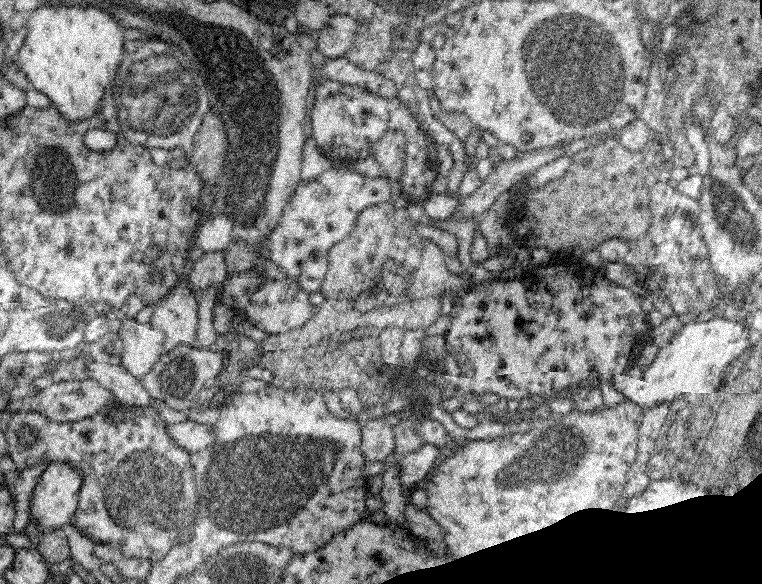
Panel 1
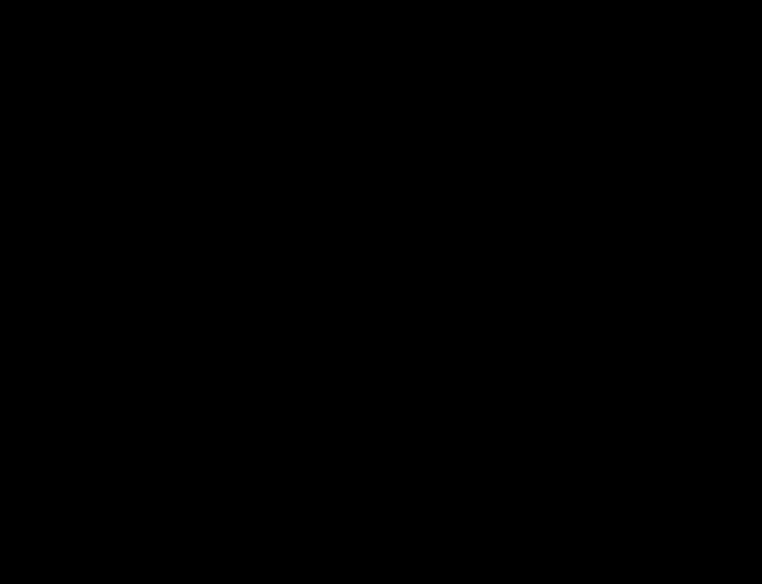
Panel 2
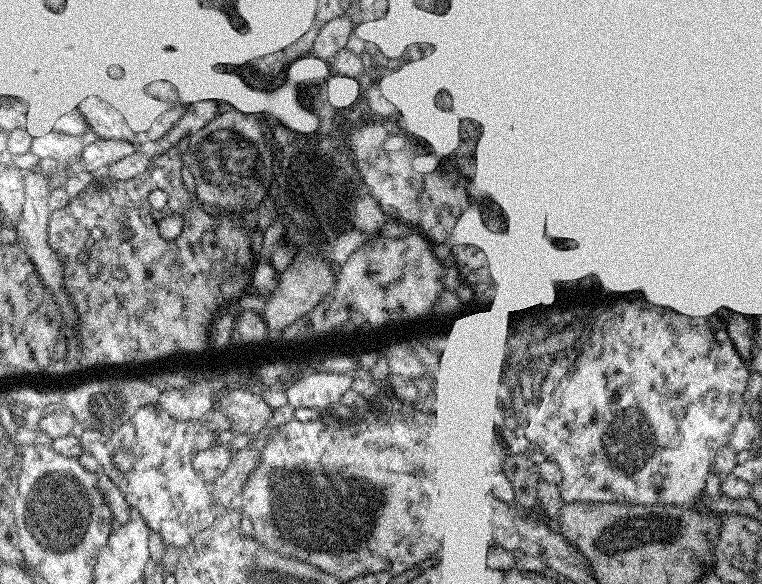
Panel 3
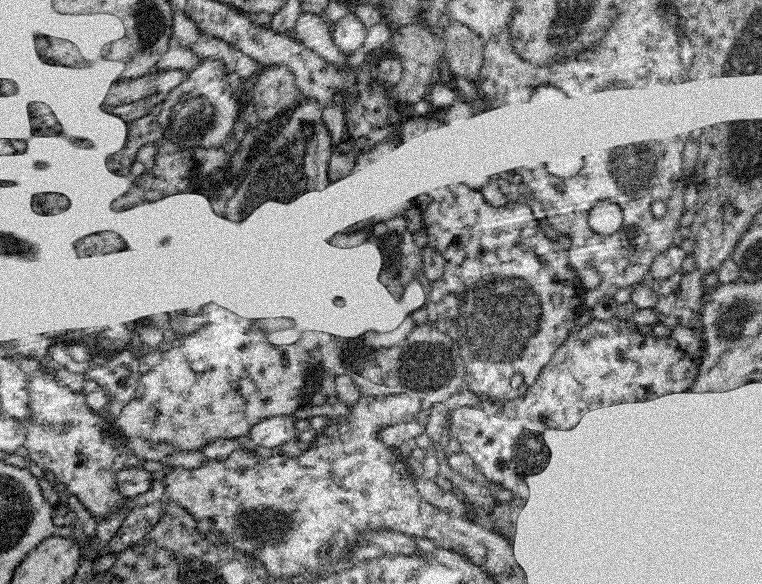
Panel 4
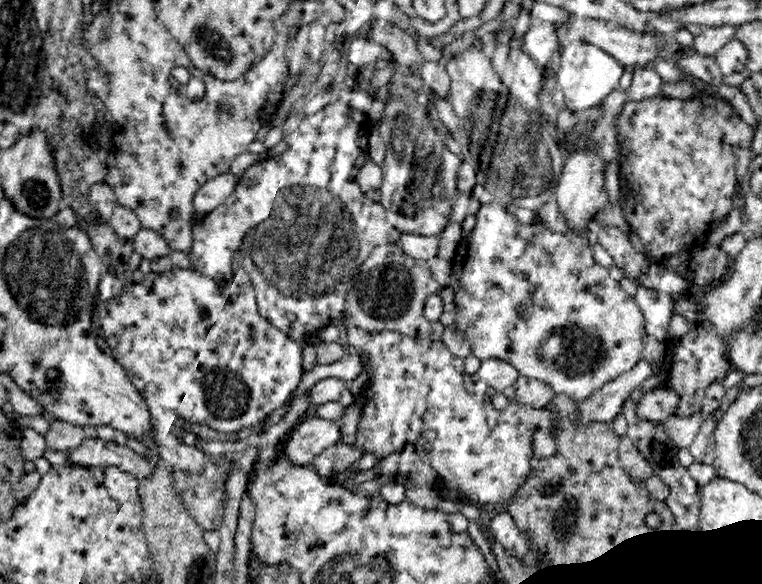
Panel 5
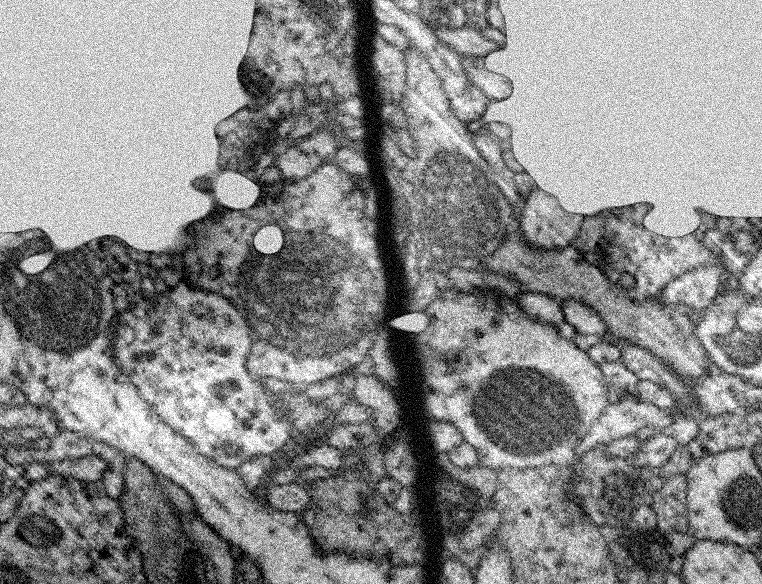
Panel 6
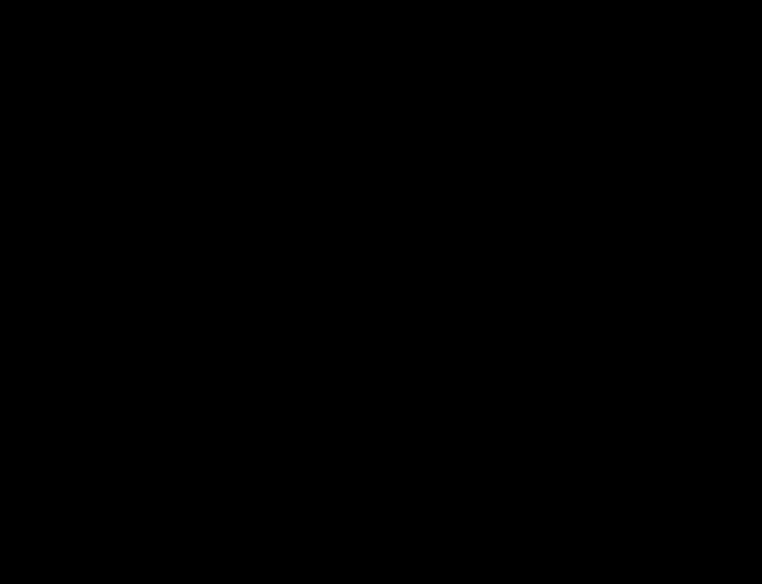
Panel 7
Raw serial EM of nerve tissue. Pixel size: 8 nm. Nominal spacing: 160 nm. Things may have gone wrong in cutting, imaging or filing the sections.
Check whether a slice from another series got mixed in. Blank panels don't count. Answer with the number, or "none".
none

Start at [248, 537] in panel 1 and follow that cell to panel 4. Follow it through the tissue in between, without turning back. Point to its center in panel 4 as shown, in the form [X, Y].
[293, 511]

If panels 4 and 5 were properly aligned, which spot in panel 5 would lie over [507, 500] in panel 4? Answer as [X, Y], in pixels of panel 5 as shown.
[262, 435]

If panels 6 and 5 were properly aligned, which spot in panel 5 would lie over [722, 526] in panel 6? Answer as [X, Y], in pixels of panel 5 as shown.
[752, 467]

